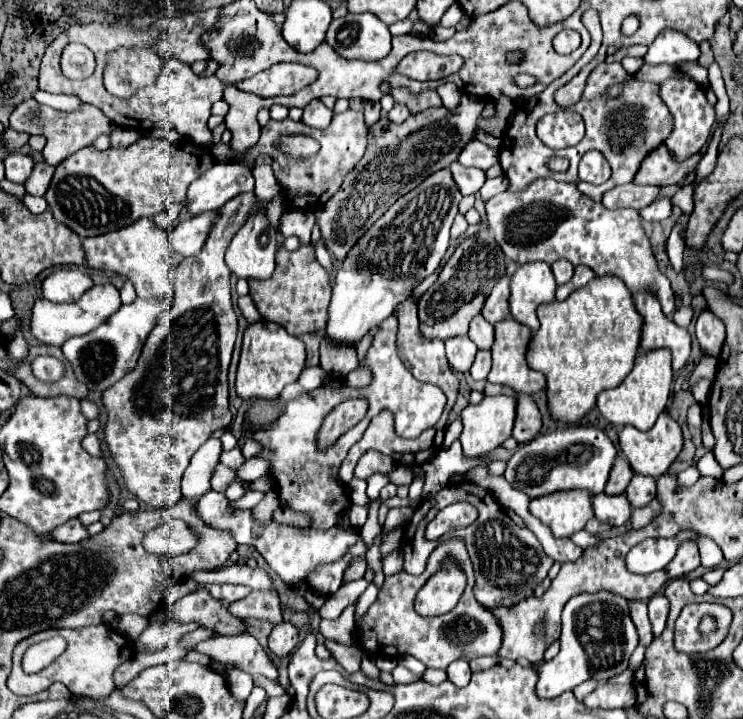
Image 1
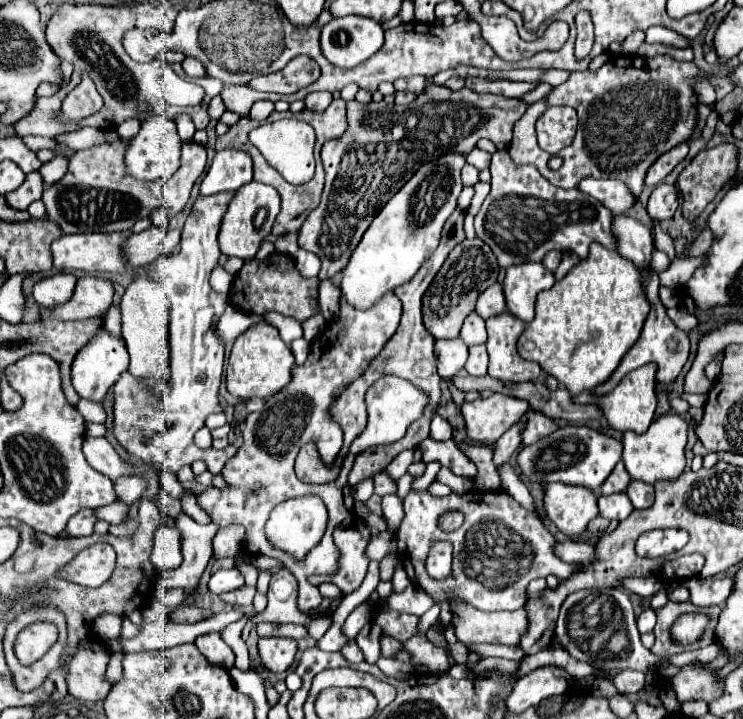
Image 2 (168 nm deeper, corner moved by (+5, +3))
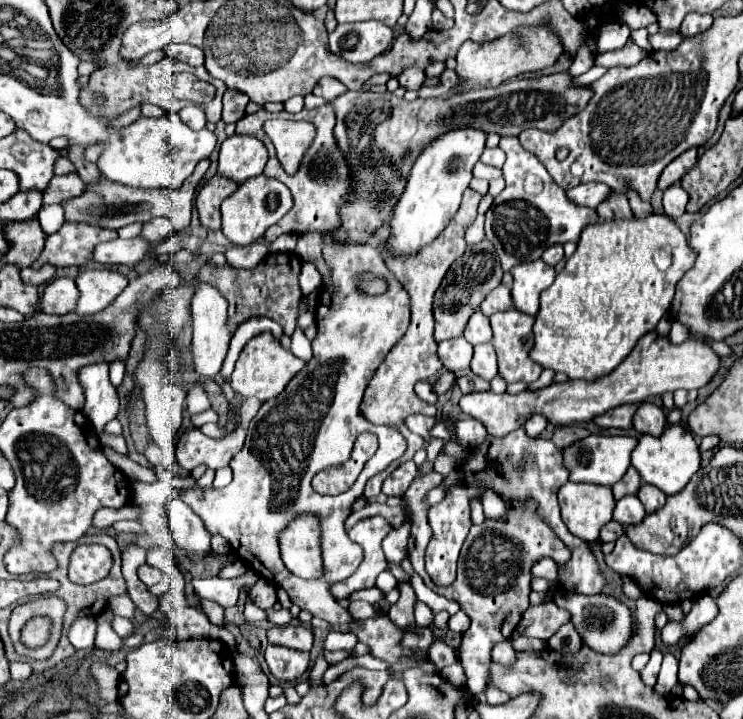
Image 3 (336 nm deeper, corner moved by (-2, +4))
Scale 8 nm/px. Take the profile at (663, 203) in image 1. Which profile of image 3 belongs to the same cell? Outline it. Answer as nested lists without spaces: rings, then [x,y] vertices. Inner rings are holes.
[[[673,184],[671,188],[665,190],[663,194],[663,208],[665,208],[665,214],[669,218],[679,218],[683,212],[685,212],[685,206],[687,206],[687,192],[679,186],[679,184]]]

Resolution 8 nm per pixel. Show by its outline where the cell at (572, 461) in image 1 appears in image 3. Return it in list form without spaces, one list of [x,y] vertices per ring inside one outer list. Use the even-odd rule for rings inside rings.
[[[591,434],[591,436],[587,436],[583,440],[577,440],[575,444],[561,450],[563,466],[569,470],[569,480],[571,482],[589,482],[589,484],[613,486],[627,472],[629,458],[631,458],[631,452],[633,452],[635,446],[637,446],[637,438]]]

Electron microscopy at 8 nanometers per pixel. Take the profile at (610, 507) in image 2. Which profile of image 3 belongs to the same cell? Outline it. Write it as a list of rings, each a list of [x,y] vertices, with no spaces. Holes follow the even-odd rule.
[[[635,494],[631,496],[623,496],[617,504],[615,504],[615,510],[613,510],[613,518],[621,524],[637,524],[641,522],[645,516],[645,508],[643,504],[639,502],[639,498]]]

